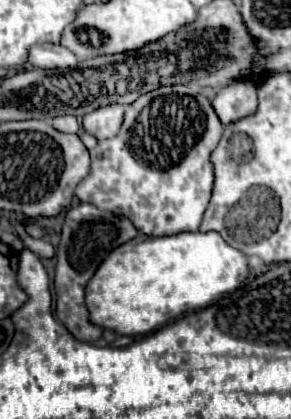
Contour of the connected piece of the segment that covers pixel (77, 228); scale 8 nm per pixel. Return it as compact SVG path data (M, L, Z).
M78 204L66 212L62 238L58 246L58 264L56 264L56 278L54 278L54 290L56 290L56 316L66 326L66 330L82 342L94 344L100 340L102 330L88 320L88 308L84 304L84 288L100 262L106 258L106 254L112 248L118 248L120 244L132 240L138 234L134 224L124 218L116 216L106 210L98 210L92 204Z

